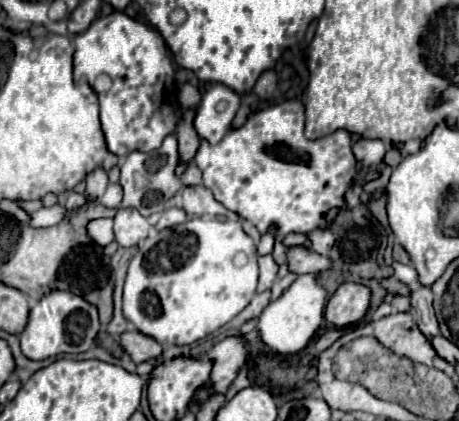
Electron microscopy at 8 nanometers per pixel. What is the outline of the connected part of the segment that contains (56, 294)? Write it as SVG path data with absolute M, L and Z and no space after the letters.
M54 290L32 306L30 320L24 332L20 334L20 346L22 354L30 360L46 360L58 354L80 354L94 344L98 332L100 332L98 310L92 304L70 292Z

